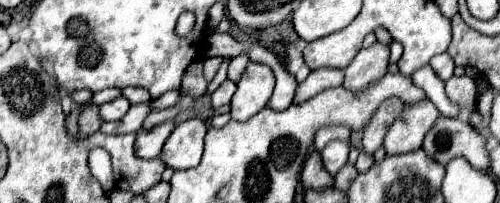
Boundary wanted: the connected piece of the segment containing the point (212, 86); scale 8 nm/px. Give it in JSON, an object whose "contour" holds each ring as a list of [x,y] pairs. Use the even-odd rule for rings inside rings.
{"contour":[[[226,58],[224,62],[222,62],[222,66],[220,66],[220,70],[218,70],[218,74],[214,76],[214,80],[208,84],[208,90],[206,90],[206,94],[212,94],[224,80],[226,80],[226,68],[228,68],[228,62],[230,62],[230,58]]]}

